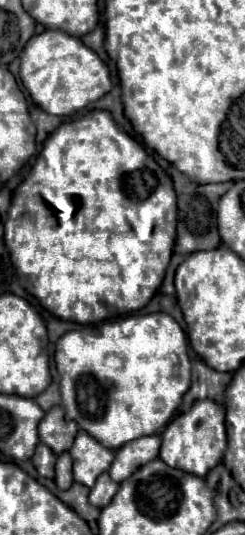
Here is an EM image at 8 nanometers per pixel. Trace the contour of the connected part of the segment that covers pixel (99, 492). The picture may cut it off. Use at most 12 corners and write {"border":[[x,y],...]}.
{"border":[[108,473],[90,489],[90,503],[102,509],[118,491]]}

